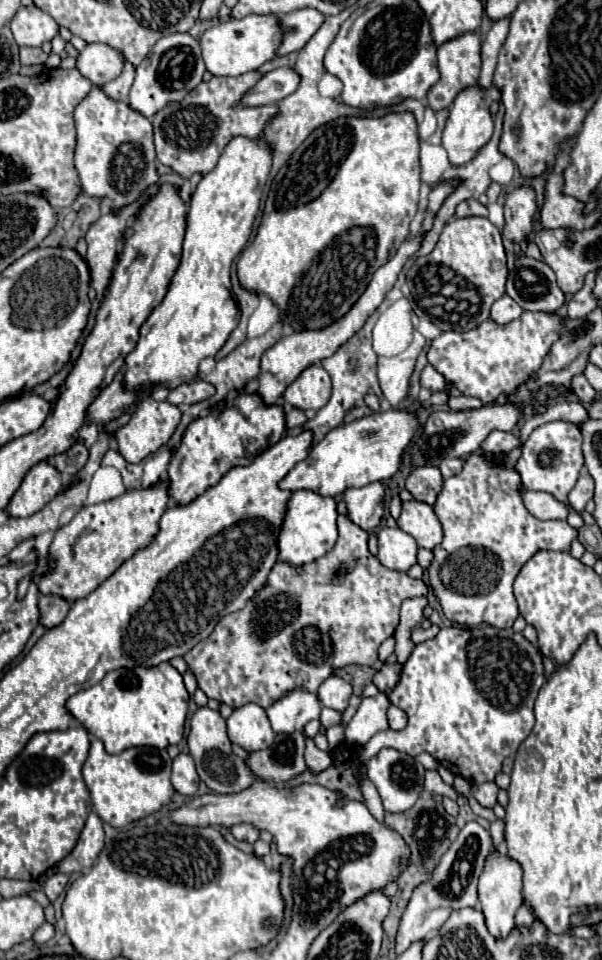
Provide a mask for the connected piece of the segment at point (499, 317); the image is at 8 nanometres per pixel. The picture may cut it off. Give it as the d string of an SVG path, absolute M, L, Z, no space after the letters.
M504 294L500 300L496 300L496 302L492 304L492 314L490 314L490 318L492 318L494 322L498 322L498 324L506 324L506 322L510 322L510 320L516 320L520 314L522 314L522 308L520 308L508 294Z

